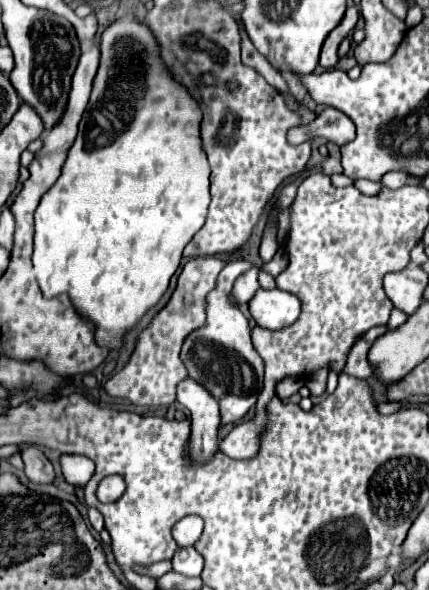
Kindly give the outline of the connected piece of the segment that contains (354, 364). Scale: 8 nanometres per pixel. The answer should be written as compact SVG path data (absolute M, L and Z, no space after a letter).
M378 326L378 328L372 328L368 330L360 342L356 342L356 346L352 348L350 356L348 356L348 364L344 368L344 372L350 372L352 376L358 376L358 378L370 378L374 374L374 366L370 364L368 360L368 350L372 348L374 340L382 334L386 334L388 328L386 326Z

